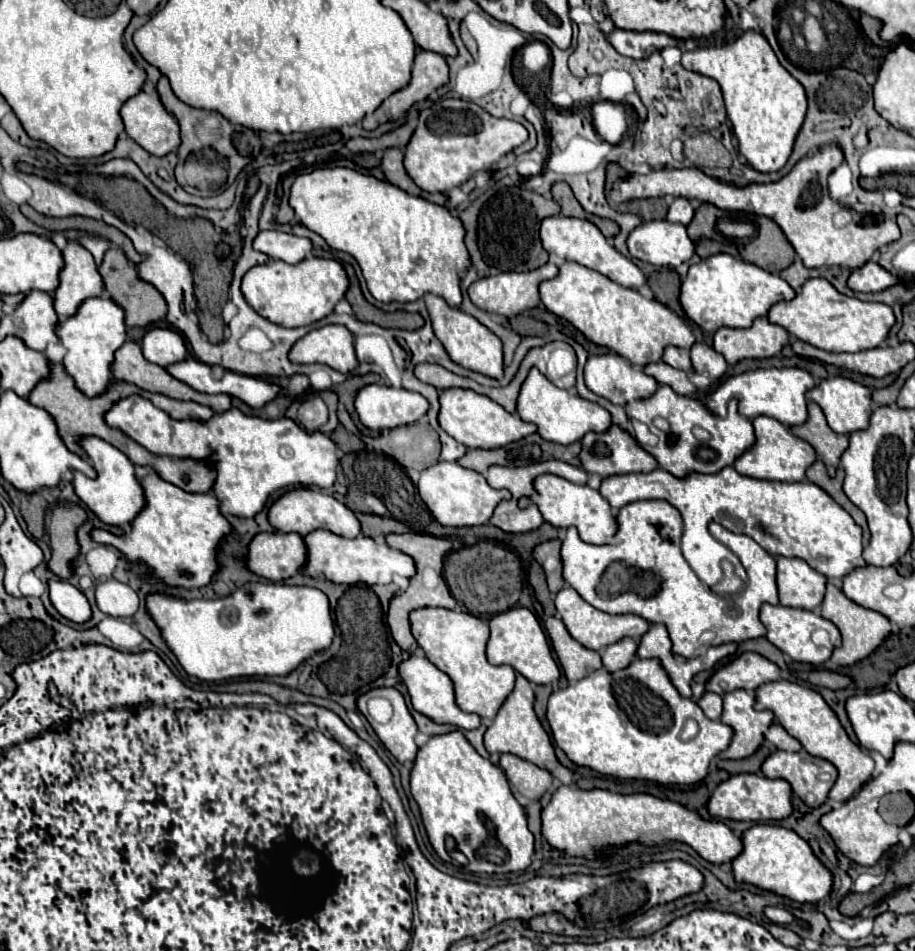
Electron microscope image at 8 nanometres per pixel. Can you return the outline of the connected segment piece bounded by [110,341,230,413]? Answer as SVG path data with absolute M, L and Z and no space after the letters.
M126 341L126 343L116 351L114 361L112 361L112 365L110 365L110 371L112 371L112 377L114 377L114 379L132 383L132 385L140 387L142 391L160 393L160 395L166 395L166 397L172 397L172 399L180 399L180 401L196 401L196 403L200 403L200 405L210 407L214 413L222 413L222 411L228 411L228 409L230 409L230 397L228 397L228 395L206 395L206 393L194 391L192 387L186 387L186 383L174 379L164 367L146 361L144 355L142 355L142 351L140 351L140 345L134 343L134 341Z

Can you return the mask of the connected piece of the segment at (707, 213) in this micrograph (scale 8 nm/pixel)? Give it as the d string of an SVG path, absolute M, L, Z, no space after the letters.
M702 203L698 207L698 211L694 213L694 219L688 225L688 235L698 241L704 237L714 237L714 225L716 225L716 213L720 213L720 209L716 209L710 203Z

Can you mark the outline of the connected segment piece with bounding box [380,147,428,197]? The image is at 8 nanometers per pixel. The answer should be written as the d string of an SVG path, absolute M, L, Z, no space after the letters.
M390 147L390 149L384 151L384 157L382 157L380 167L382 167L384 175L386 175L386 181L392 183L392 185L396 185L396 187L400 187L402 191L406 191L406 193L410 193L410 195L428 197L422 189L416 187L416 183L414 183L414 181L408 177L408 173L404 171L402 157L404 157L404 153L402 153L402 149L398 149L398 147Z

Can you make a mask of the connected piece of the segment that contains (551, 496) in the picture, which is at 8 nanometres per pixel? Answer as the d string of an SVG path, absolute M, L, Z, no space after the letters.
M544 473L534 479L534 495L530 499L528 497L520 499L518 505L520 505L520 509L526 509L528 505L536 505L540 509L544 521L548 521L554 527L566 529L566 527L574 525L580 533L580 539L586 543L594 543L594 545L612 543L614 531L616 531L612 509L602 499L602 495L598 491L590 489L588 485L576 485L576 483L570 483L558 475Z

